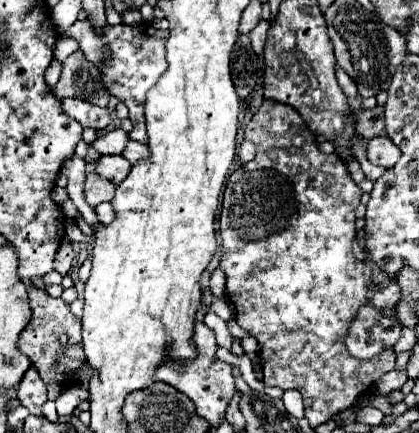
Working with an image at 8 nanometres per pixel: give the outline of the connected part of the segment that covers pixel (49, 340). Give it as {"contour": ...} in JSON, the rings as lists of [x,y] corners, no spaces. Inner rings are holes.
{"contour":[[[29,289],[29,301],[31,301],[31,309],[33,309],[33,319],[29,323],[29,327],[19,335],[19,351],[23,355],[27,355],[31,359],[31,363],[37,367],[37,371],[41,373],[41,379],[45,383],[73,383],[75,379],[75,371],[79,367],[83,367],[85,363],[85,353],[81,347],[81,321],[77,317],[73,317],[73,313],[69,311],[69,305],[63,299],[53,299],[51,295],[47,295],[43,289]],[[67,335],[69,341],[67,345],[59,345],[59,337]],[[71,349],[77,349],[77,355],[65,355]]]}

